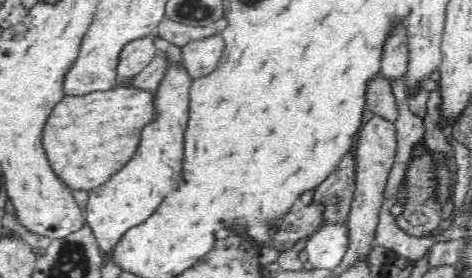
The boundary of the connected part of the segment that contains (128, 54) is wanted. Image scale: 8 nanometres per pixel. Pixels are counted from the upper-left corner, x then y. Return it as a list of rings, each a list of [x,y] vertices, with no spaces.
[[[150,36],[126,41],[119,50],[115,74],[120,78],[137,75],[156,56],[156,47]]]

